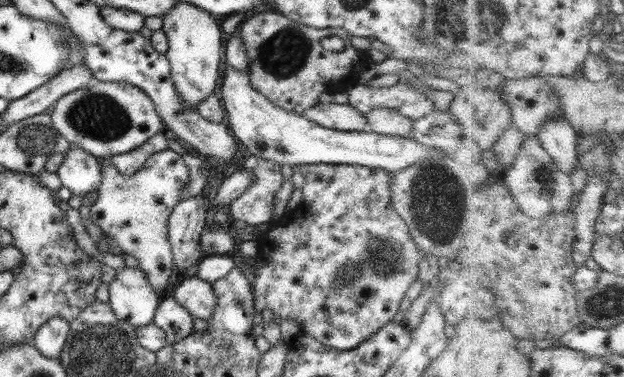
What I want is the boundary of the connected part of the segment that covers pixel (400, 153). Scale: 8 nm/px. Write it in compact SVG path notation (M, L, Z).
M227 67L222 77L221 103L227 115L228 129L232 137L238 141L251 156L264 160L275 161L277 165L352 165L361 167L372 167L387 172L389 175L403 171L404 167L425 159L447 159L443 152L427 148L413 139L401 138L398 136L378 135L371 131L337 131L323 128L307 119L301 114L281 110L273 106L260 93L257 93L248 82L248 73Z

